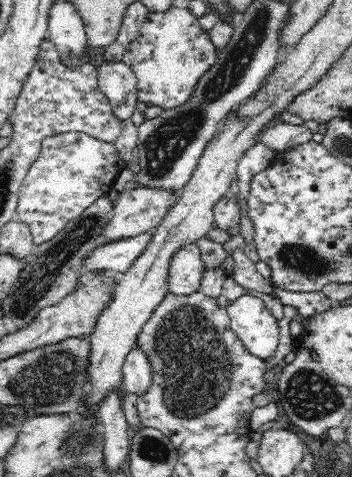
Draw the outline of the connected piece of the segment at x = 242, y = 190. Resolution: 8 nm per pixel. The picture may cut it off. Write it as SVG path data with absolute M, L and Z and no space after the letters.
M260 141L242 155L242 159L238 161L238 167L236 167L236 175L238 176L237 184L239 186L239 193L236 196L237 201L239 201L239 208L241 205L247 205L252 178L257 173L260 173L260 171L264 171L264 169L270 167L277 155L274 150Z

